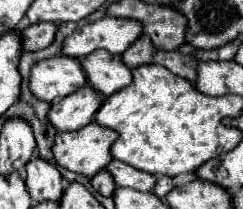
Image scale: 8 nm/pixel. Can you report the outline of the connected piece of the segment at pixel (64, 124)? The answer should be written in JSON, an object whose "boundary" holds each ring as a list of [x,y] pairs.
{"boundary":[[[85,85],[59,103],[55,101],[47,119],[57,131],[77,131],[93,121],[93,115],[97,113],[97,107],[101,107],[101,101],[105,101],[105,97],[91,85]]]}

